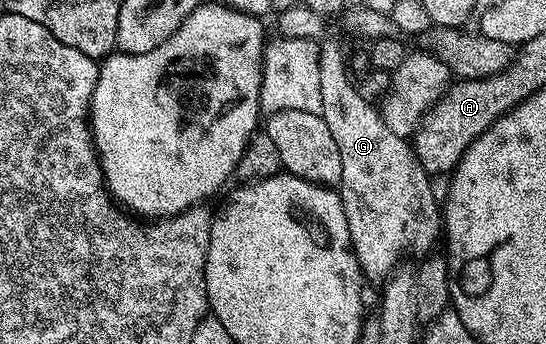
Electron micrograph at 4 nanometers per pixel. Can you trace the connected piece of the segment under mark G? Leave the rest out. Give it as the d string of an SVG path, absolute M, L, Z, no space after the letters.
M335 42L322 43L318 47L317 64L320 81L321 108L325 124L329 124L329 133L341 152L341 181L338 184L339 198L345 208L345 220L349 224L351 249L364 279L371 278L376 284L391 277L400 265L399 257L406 250L416 250L419 256L426 255L432 249L435 237L441 234L441 206L435 202L435 190L431 187L432 175L422 167L420 157L415 153L412 143L406 138L395 136L383 122L383 115L368 99L364 98L360 87L353 81L348 70L348 55L339 51Z

